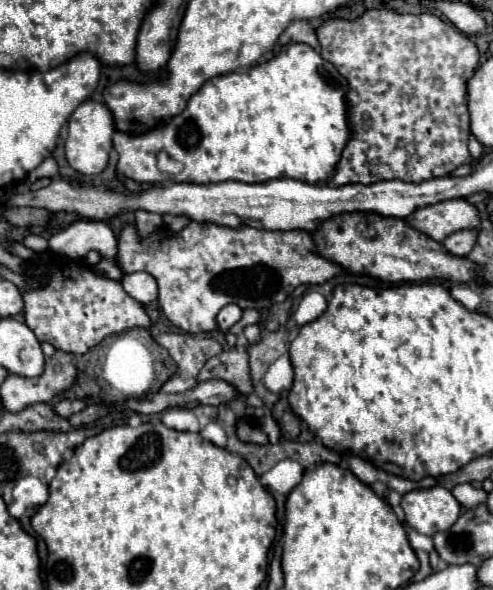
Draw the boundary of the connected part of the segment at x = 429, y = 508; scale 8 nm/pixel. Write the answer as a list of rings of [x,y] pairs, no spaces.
[[[440,484],[406,492],[400,506],[406,514],[406,524],[426,536],[448,530],[460,516],[460,504],[452,492]]]

